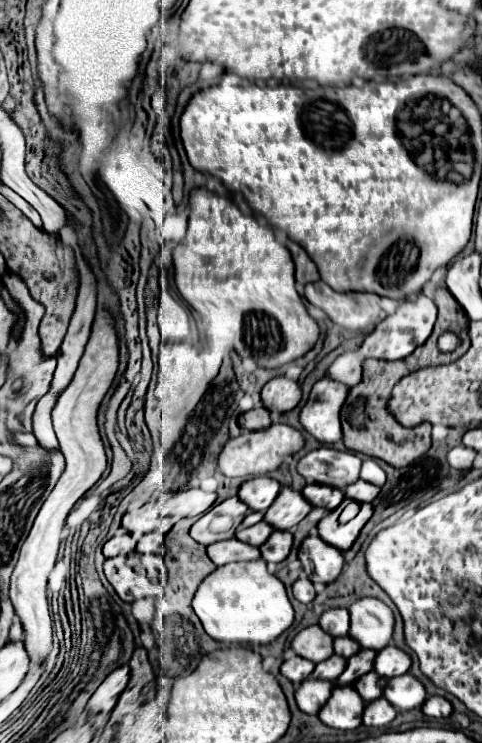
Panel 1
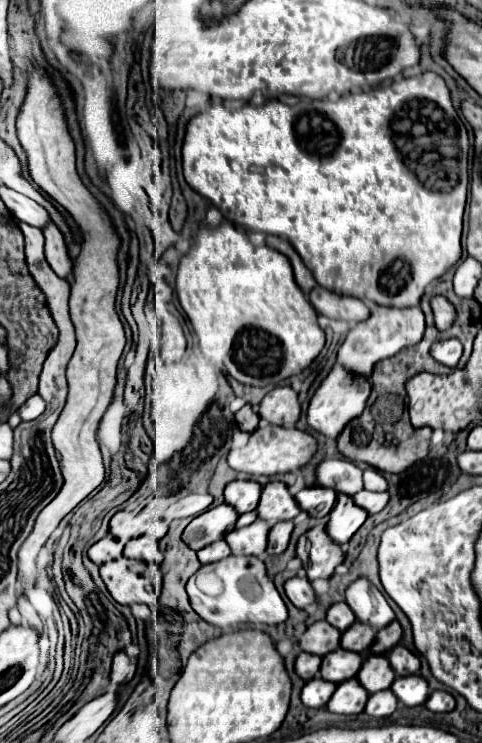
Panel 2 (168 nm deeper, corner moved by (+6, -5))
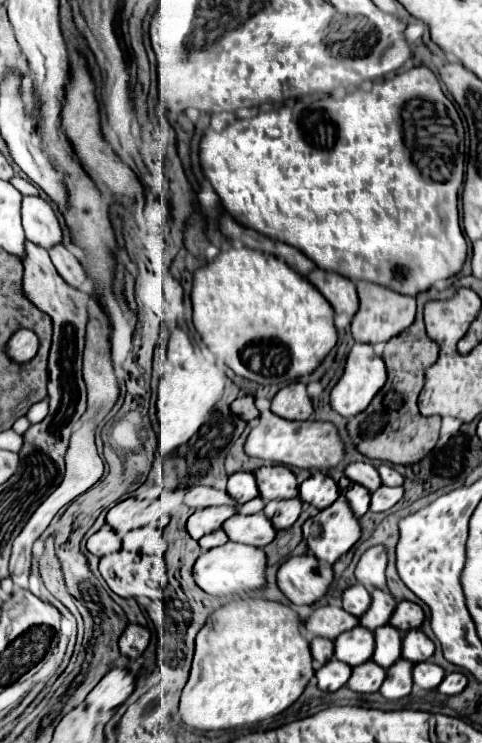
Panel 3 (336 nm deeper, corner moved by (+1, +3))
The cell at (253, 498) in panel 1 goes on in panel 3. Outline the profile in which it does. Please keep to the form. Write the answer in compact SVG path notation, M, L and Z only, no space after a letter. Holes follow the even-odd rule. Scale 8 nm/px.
M234 472L228 478L228 494L238 502L238 504L246 504L248 500L256 498L258 492L258 484L252 472Z

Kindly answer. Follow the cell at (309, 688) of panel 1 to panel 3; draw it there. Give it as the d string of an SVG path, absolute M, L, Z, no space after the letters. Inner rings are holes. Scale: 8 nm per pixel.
M330 660L326 662L318 672L316 672L316 678L318 678L318 688L322 692L336 692L338 688L342 688L348 678L352 674L352 668L346 666L346 664L340 664L338 660Z

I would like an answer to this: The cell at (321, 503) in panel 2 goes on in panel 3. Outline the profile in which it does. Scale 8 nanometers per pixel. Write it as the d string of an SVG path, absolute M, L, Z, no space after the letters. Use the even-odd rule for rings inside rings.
M322 472L312 474L308 480L300 484L302 502L308 502L318 510L324 510L330 504L334 504L338 496L340 496L340 488L336 480L332 480L328 474L322 474Z

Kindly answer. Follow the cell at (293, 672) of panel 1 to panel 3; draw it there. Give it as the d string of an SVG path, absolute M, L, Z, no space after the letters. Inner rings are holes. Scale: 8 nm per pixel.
M314 638L310 642L310 652L312 652L312 658L322 666L322 664L326 664L334 656L334 644L332 644L332 640Z

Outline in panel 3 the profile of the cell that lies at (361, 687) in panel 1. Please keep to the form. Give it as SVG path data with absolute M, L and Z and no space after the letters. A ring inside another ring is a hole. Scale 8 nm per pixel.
M390 624L378 628L378 632L374 634L376 638L376 648L374 648L374 656L372 660L382 666L384 670L388 670L396 660L400 660L400 644L402 644L402 634L396 628L390 628Z

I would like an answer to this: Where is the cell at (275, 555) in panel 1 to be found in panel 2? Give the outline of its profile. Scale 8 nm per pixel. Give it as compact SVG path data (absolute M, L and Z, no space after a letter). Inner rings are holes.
M285 520L281 524L275 524L269 532L269 546L267 546L267 554L281 554L285 552L287 544L289 544L289 536L293 532L293 522Z

